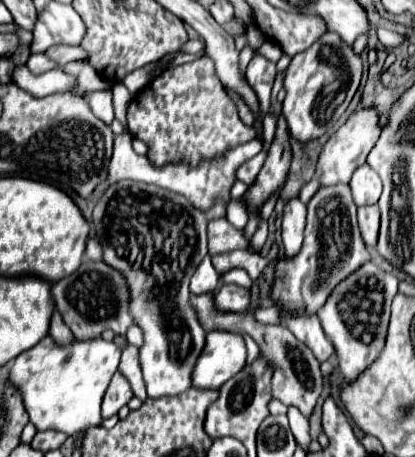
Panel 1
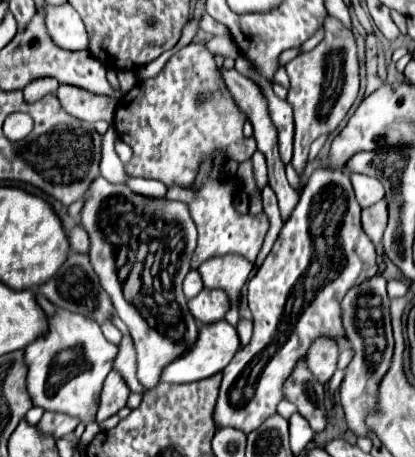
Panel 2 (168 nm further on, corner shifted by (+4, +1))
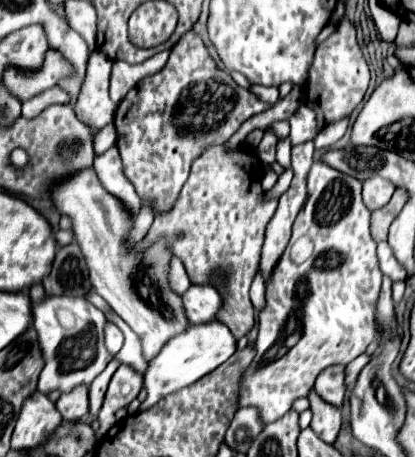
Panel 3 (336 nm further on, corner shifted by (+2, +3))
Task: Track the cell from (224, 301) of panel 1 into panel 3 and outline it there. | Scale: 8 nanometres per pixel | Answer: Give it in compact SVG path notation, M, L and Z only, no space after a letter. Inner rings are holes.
M204 284L204 286L190 286L184 294L184 308L190 324L202 324L202 322L212 322L216 320L218 310L222 308L222 296L216 288Z

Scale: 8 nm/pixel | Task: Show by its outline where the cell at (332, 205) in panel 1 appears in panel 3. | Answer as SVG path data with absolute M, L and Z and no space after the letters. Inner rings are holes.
M324 162L312 164L312 170L308 174L308 196L292 226L288 250L278 260L278 264L266 280L266 302L264 308L258 312L258 340L254 344L256 356L252 364L242 372L238 388L236 408L256 408L262 424L270 424L282 418L296 398L306 396L322 368L332 364L346 366L350 360L360 356L366 350L366 346L376 338L374 306L382 282L382 272L378 268L376 242L372 240L368 228L370 210L364 206L360 192L360 180L334 170ZM302 236L310 238L314 250L308 260L296 264L290 256L290 248Z

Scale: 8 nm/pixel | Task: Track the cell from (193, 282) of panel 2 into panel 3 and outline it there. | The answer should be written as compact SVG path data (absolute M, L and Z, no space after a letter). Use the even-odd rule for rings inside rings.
M172 258L170 261L169 278L170 286L172 286L178 294L184 294L184 292L192 286L192 280L190 280L186 268L184 268L182 261L177 258Z

